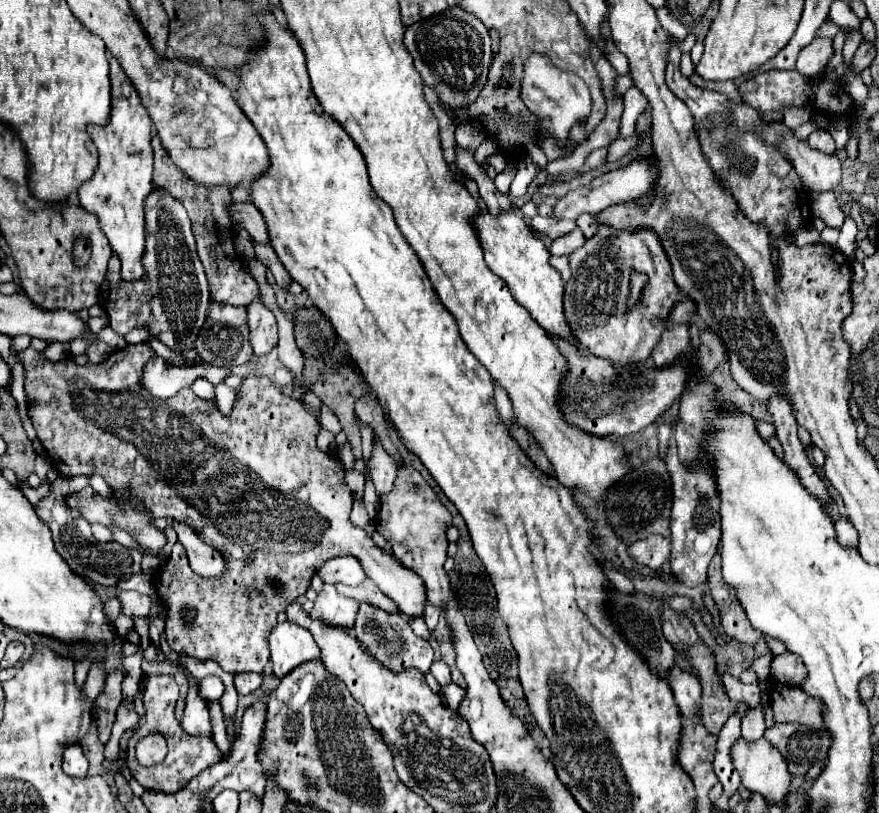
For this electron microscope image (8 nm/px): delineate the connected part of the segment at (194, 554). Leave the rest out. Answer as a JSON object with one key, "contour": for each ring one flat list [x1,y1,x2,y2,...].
{"contour":[[173,521,171,527,177,531,179,543,187,551,191,569,201,577,219,577,221,571,225,569,225,561,221,559,221,553,217,553,217,549,207,545,195,533,195,529,191,529,191,525,181,525,179,521]]}

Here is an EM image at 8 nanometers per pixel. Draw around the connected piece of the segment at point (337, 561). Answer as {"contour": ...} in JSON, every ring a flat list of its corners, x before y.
{"contour":[[335,557,331,561,325,561,323,567,317,573,323,583,345,583,345,585,359,585,367,579,365,569,359,565,359,561,355,561,355,557]]}

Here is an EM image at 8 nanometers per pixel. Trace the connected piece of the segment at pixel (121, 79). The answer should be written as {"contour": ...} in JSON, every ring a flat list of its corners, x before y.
{"contour":[[109,59,111,71,111,117,107,125,88,125,95,147,99,149,99,165,91,181,77,189,79,203,99,217,101,229,107,235,111,249,121,259,121,277,127,281,141,279,145,269,141,265,145,249,145,219,143,201,151,193,153,183,153,149,151,149,151,119,141,99,123,73,117,59]]}

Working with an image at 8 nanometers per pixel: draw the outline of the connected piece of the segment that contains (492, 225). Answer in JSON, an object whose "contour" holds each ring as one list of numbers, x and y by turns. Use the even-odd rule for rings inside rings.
{"contour":[[479,211,479,213,473,215,473,227,475,227,477,237,479,237,479,243,481,243,481,247,483,247,485,263,491,267,493,273,497,273,497,275,509,285,509,289,511,289,513,297,517,299,517,303,523,305,523,307,529,311,529,315,531,315,545,331,555,333,555,335,559,335,559,337,565,337,569,343,573,343,573,345,579,347,579,343,571,337,571,331,569,331,567,321,565,321,565,315,563,315,563,287,565,287,565,283,563,283,561,275,549,265,549,251,547,251,545,243,543,243,543,241,533,233,533,229,525,223,523,215,521,215,519,211,505,211,503,215,501,215,501,213,499,213,499,215,491,215,489,211]]}

